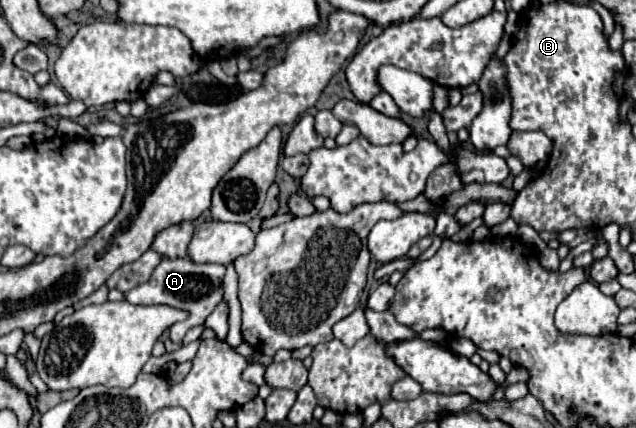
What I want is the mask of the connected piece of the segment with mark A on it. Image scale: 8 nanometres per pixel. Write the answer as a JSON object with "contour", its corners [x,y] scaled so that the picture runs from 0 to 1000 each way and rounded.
{"contour":[[[280,600],[280,605],[255,605],[255,614],[242,629],[236,657],[204,675],[195,685],[198,703],[211,713],[267,713],[274,722],[286,722],[296,731],[292,750],[283,750],[267,764],[267,792],[274,801],[286,801],[289,783],[324,750],[324,741],[336,727],[336,717],[349,703],[349,652],[352,652],[355,624],[340,614],[305,614],[299,600]]]}

